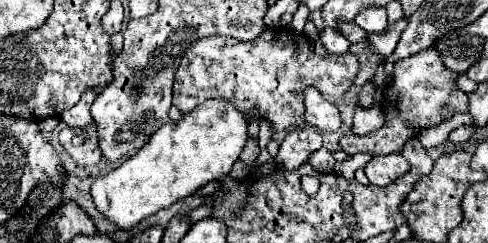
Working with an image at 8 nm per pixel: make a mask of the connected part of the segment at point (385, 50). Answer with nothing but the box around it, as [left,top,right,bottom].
[370,17,408,57]

